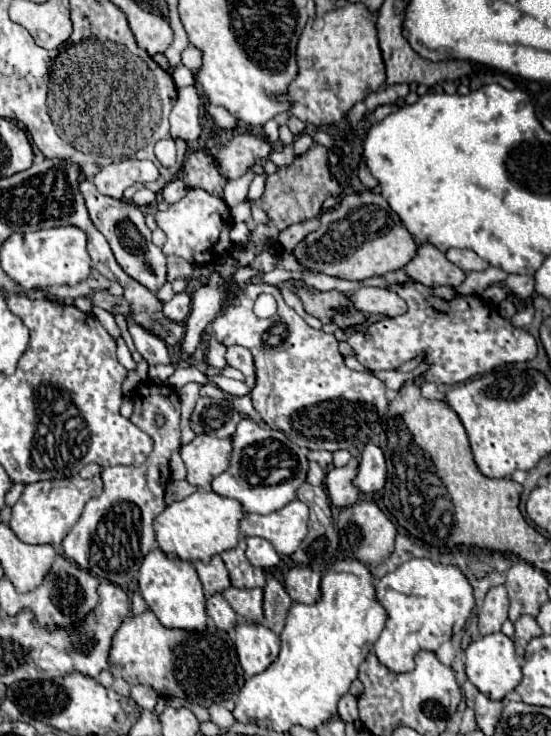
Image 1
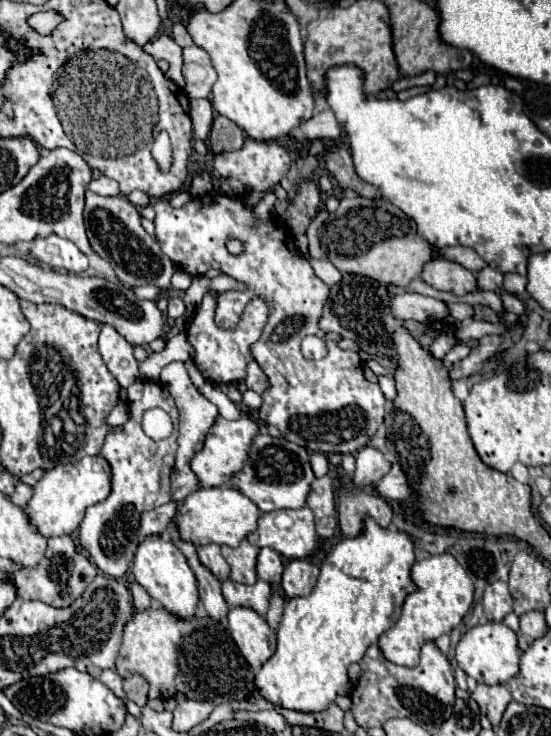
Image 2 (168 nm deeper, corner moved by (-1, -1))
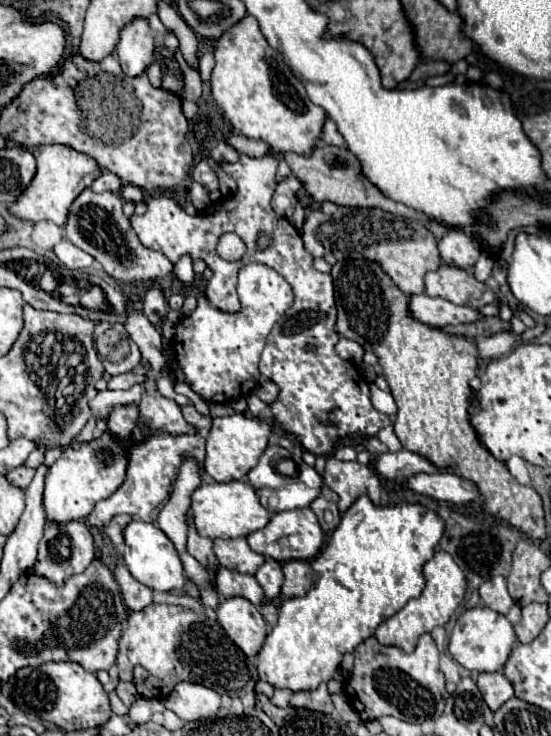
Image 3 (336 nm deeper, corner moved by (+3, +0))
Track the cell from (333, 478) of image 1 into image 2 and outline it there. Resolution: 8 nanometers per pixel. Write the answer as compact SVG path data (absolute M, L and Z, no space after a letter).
M366 445L356 453L356 471L350 477L350 483L354 487L368 487L376 479L386 475L388 467L390 463L384 459L384 455L378 449Z

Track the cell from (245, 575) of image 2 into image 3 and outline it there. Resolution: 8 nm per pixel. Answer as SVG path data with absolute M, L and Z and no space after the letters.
M216 538L214 554L220 566L242 572L242 574L254 574L264 564L264 556L252 552L246 538L234 538L234 540Z

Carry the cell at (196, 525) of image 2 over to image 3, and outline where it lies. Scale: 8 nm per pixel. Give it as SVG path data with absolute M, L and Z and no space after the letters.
M246 480L208 482L194 490L192 512L196 530L208 538L240 538L248 536L270 522L270 512L260 504L260 496Z

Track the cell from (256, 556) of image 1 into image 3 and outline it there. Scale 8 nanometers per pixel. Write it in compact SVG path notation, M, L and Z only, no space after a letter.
M268 558L264 562L264 566L260 566L260 570L254 576L256 576L258 584L262 586L262 590L264 590L268 600L274 600L280 594L280 586L284 582L284 574L282 574L280 562Z

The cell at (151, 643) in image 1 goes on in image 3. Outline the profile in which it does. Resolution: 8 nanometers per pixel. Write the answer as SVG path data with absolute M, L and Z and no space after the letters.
M150 604L128 616L128 628L122 632L118 648L120 680L132 682L134 666L148 670L148 678L136 682L136 690L144 698L164 700L176 682L200 682L220 694L244 698L254 692L258 674L248 664L246 654L224 634L222 626L206 614L172 604Z

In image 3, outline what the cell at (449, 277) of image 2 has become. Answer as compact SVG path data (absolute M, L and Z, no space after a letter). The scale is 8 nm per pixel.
M444 264L436 272L428 272L424 280L428 296L438 296L452 304L482 308L496 300L494 292L486 284L478 282L472 274L460 270L458 266Z

